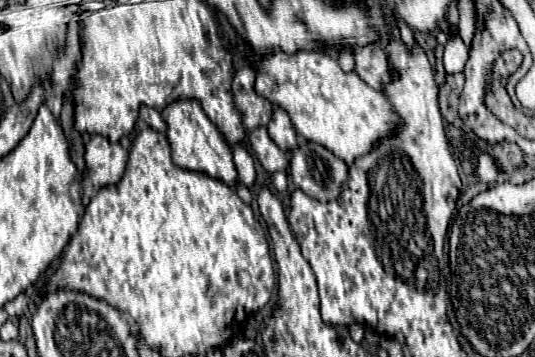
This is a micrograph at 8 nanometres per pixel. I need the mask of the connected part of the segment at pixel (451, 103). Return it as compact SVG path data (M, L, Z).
M447 75L445 83L439 87L439 107L443 118L458 128L462 128L463 122L458 115L461 91L464 87L464 75Z

